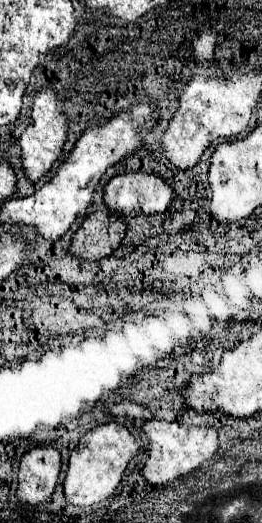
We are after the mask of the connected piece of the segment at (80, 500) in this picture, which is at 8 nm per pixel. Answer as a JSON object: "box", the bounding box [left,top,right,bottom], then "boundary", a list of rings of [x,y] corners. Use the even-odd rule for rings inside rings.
{"box":[64,421,138,507],"boundary":[[[110,421],[106,425],[100,425],[88,431],[70,453],[68,471],[64,479],[66,501],[72,505],[82,505],[82,507],[104,501],[108,495],[114,493],[116,485],[120,483],[124,475],[128,461],[134,457],[136,451],[138,451],[138,443],[134,441],[130,431],[122,423]]]}

